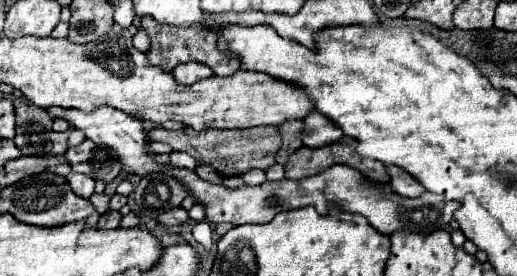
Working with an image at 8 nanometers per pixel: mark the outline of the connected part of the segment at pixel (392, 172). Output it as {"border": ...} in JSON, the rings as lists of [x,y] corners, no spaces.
{"border":[[[386,165],[386,171],[390,175],[388,185],[392,193],[400,197],[420,197],[424,193],[422,185],[418,185],[418,181],[414,181],[414,177],[410,177],[404,169],[398,169],[396,165]]]}

